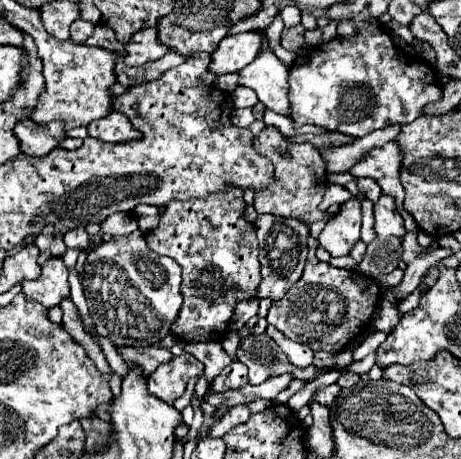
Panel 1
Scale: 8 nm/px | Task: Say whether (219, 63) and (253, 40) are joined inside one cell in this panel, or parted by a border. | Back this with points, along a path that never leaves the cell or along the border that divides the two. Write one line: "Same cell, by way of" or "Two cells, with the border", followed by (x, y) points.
Same cell, by way of (236, 50)

